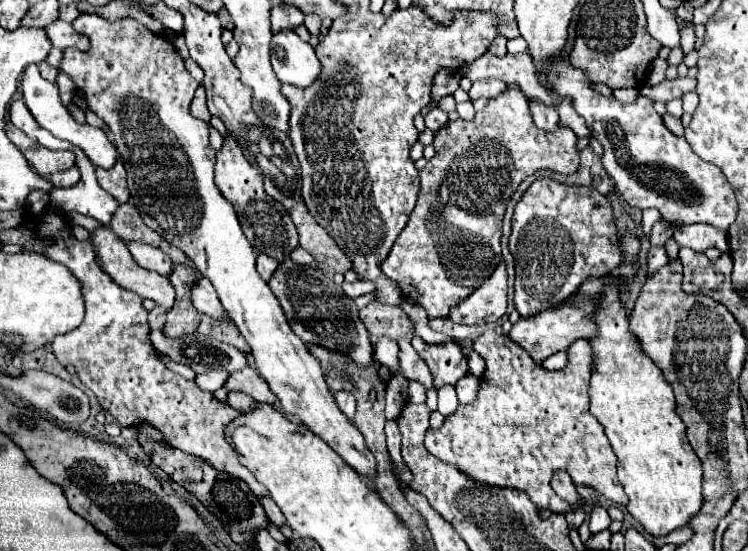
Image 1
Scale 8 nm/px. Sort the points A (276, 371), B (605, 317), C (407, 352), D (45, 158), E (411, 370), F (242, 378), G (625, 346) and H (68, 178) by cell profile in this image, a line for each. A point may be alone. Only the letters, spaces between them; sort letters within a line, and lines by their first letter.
A
B G
C E
D
F
H

